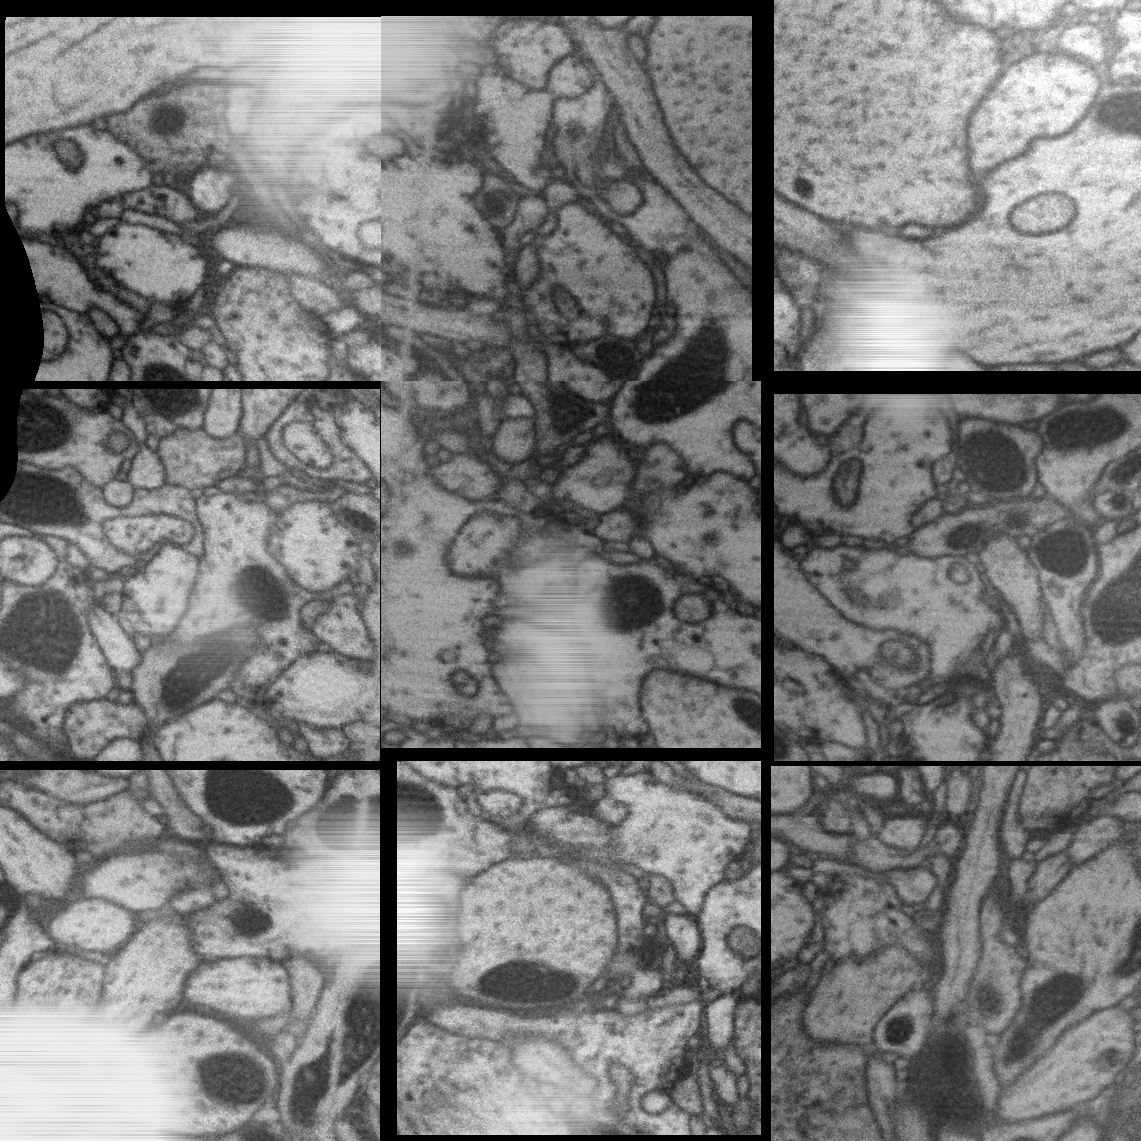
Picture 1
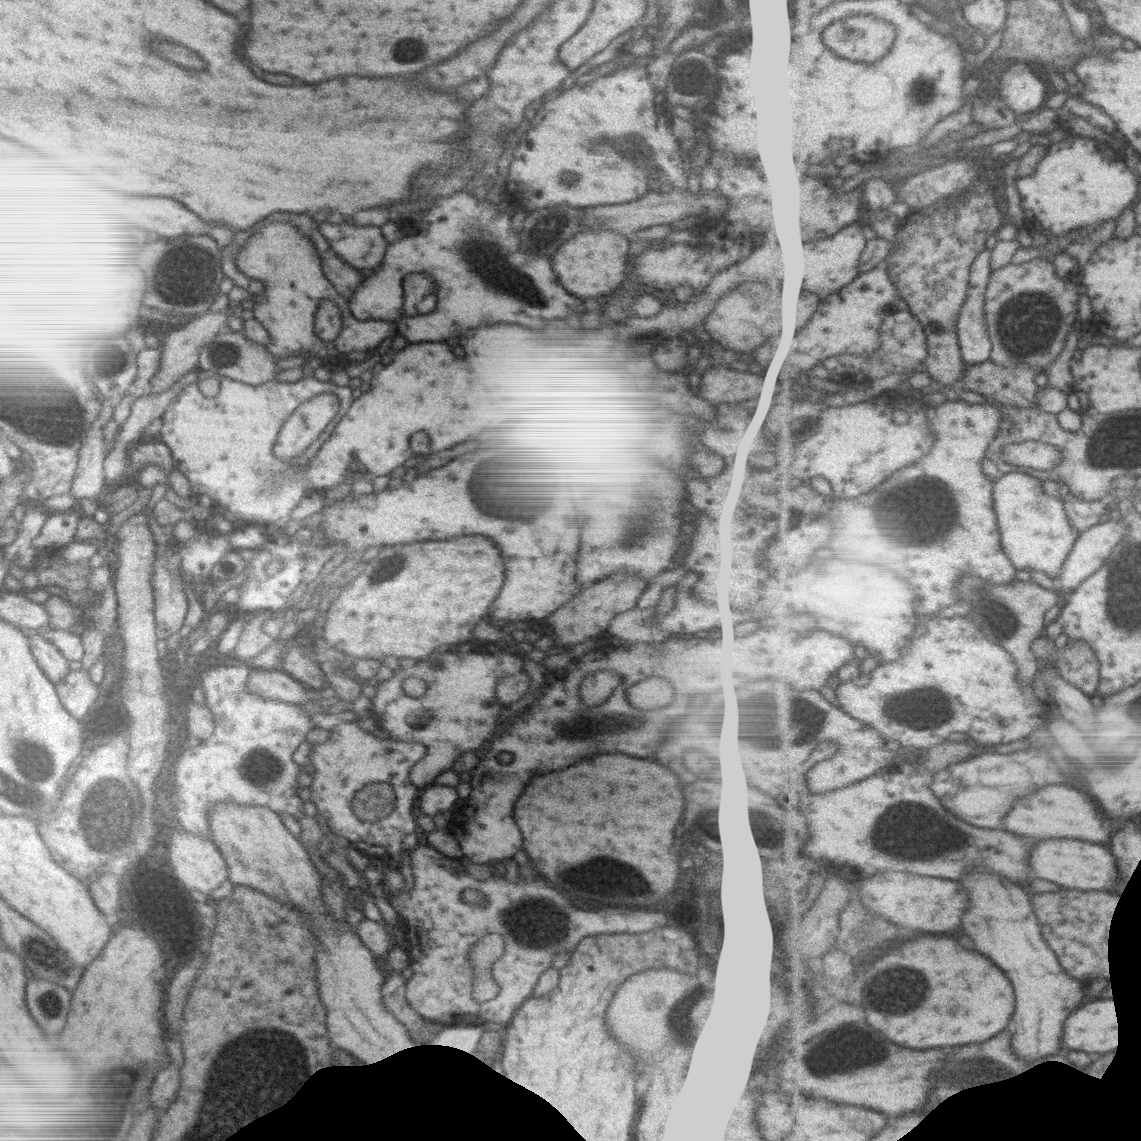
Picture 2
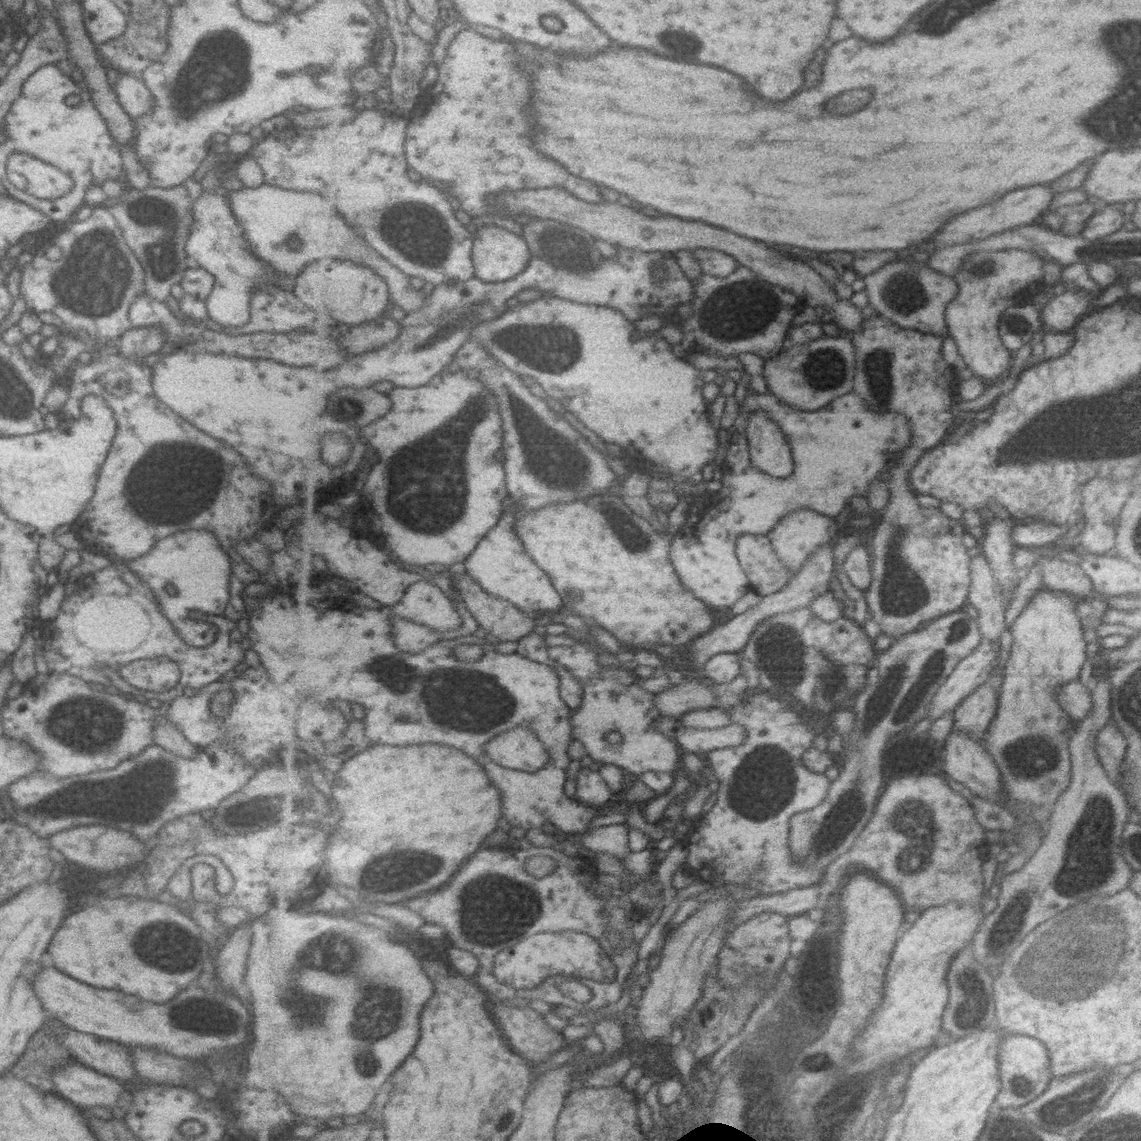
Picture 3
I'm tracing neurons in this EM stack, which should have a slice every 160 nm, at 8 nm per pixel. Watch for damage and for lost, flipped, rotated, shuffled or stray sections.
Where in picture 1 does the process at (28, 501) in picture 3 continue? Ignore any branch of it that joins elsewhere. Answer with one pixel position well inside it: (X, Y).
(153, 600)

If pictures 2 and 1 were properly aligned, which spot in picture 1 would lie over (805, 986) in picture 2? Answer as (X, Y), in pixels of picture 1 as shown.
(323, 1088)

